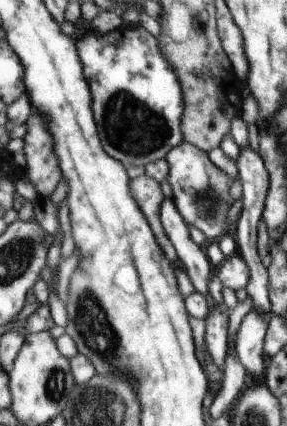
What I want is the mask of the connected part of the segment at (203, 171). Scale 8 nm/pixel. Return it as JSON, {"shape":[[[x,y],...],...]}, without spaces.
{"shape":[[[186,141],[171,149],[164,159],[168,164],[169,184],[173,188],[172,201],[185,223],[201,230],[206,242],[217,242],[224,233],[231,233],[233,225],[227,225],[225,220],[230,205],[229,183],[233,179],[209,160],[207,152]]]}

